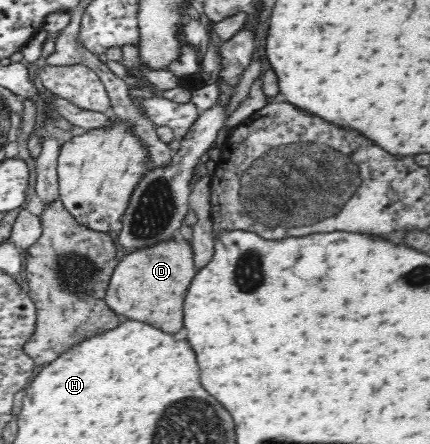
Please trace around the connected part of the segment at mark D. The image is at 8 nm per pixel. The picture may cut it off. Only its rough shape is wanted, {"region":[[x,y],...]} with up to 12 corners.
{"region":[[180,237],[125,255],[106,304],[165,334],[197,272]]}

